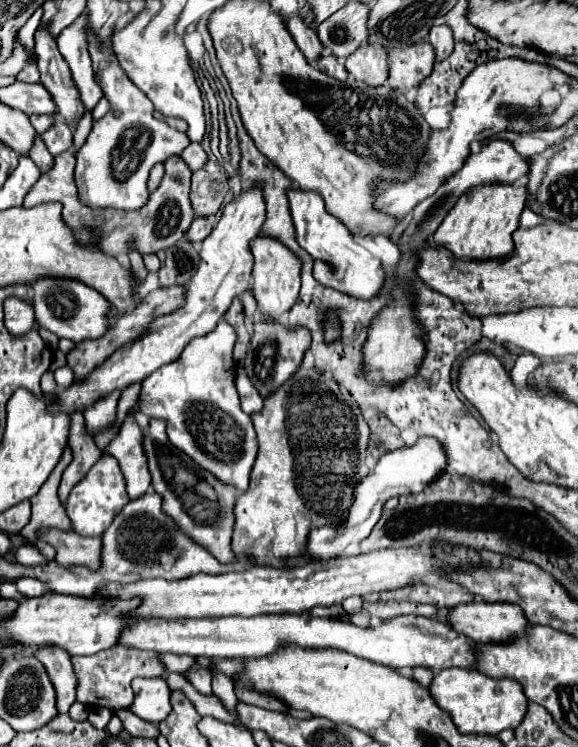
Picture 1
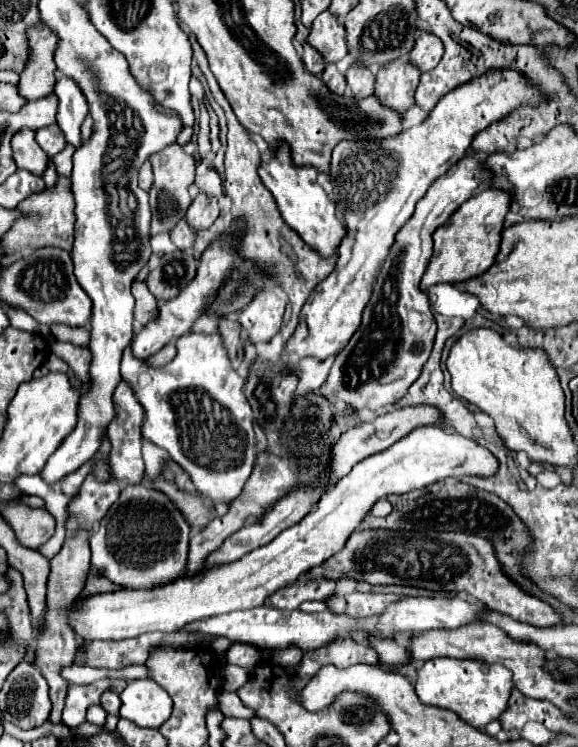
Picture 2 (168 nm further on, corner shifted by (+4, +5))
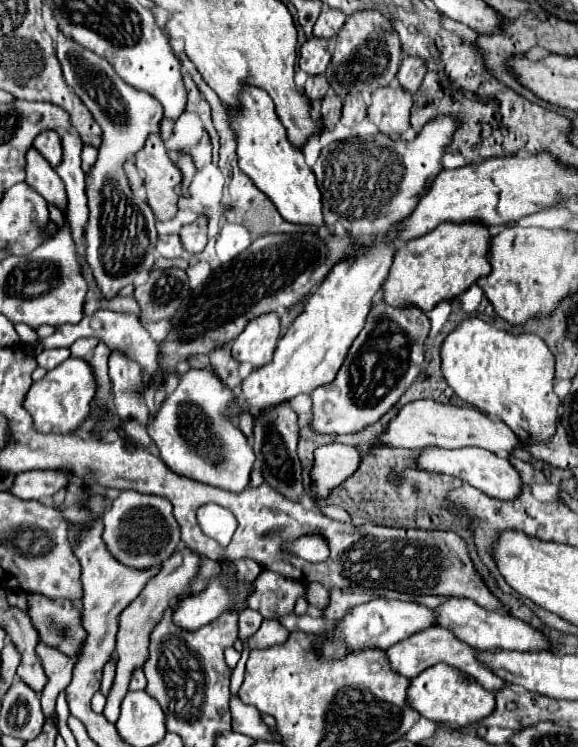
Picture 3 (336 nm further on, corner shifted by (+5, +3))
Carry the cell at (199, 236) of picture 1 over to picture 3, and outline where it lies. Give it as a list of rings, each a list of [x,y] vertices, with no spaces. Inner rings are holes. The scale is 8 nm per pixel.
[[[160,236],[156,250],[162,258],[180,258],[182,252],[184,252],[180,248],[180,238],[178,236]]]

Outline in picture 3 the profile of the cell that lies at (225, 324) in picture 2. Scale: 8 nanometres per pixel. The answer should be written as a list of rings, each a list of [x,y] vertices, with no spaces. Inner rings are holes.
[[[228,346],[218,348],[216,352],[210,352],[210,366],[212,366],[212,372],[226,384],[226,388],[234,390],[236,386],[242,384],[238,376],[238,364],[236,360],[230,358]]]

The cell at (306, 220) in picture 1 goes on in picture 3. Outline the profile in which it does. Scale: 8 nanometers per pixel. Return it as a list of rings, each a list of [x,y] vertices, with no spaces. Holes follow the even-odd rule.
[[[242,84],[240,96],[236,106],[224,106],[228,114],[230,128],[236,136],[236,154],[240,170],[260,188],[276,206],[280,216],[294,224],[316,226],[324,224],[322,204],[320,204],[320,190],[316,186],[314,172],[304,162],[300,148],[296,148],[288,136],[284,126],[280,124],[272,98],[262,90],[248,84]]]

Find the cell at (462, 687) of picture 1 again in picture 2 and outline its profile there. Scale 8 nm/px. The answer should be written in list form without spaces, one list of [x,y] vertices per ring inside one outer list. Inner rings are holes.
[[[433,658],[417,668],[417,696],[423,704],[439,706],[455,712],[469,726],[483,730],[489,722],[497,720],[505,712],[511,690],[513,676],[501,664],[485,664],[477,660],[453,660],[453,658]]]

